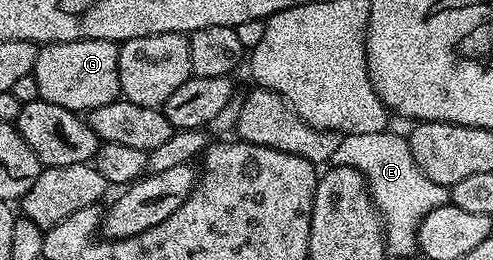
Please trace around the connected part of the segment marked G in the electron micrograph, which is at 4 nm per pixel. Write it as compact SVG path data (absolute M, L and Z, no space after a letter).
M76 40L75 42L59 42L38 47L33 77L35 82L39 82L39 94L42 100L55 102L55 106L69 108L78 114L88 113L99 106L107 106L121 96L119 47L112 40Z

